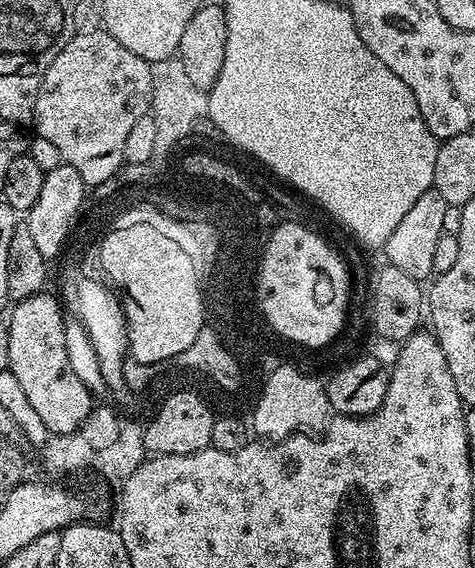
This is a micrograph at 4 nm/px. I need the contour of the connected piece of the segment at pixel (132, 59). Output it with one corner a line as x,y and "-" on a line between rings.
105,30
99,32
76,31
75,37
49,62
39,93
35,99
34,131
41,138
53,142
65,164
81,174
83,183
96,186
113,178
125,164
125,141
133,125
151,111
153,88
152,65
137,58
133,50
125,50
117,38

